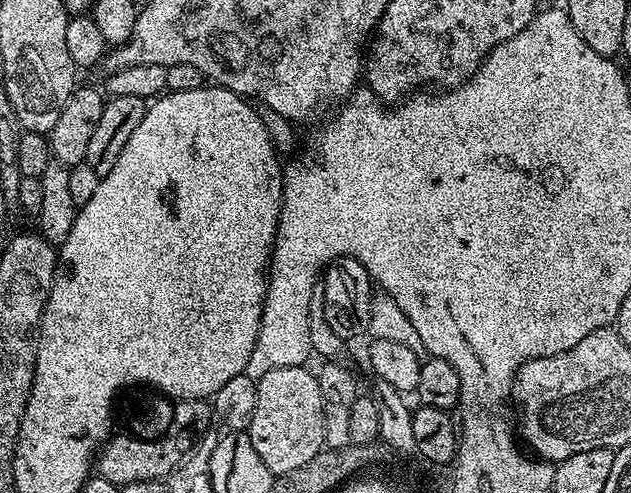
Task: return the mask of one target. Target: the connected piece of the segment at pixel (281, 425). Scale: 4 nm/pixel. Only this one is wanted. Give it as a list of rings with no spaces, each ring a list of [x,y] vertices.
[[[282,367],[278,371],[270,371],[262,375],[256,382],[258,387],[258,403],[254,406],[254,419],[250,419],[250,427],[246,430],[250,443],[254,443],[254,451],[262,458],[262,463],[274,475],[289,473],[302,463],[310,463],[314,455],[325,448],[324,412],[322,411],[322,391],[318,387],[318,376],[308,367]]]

